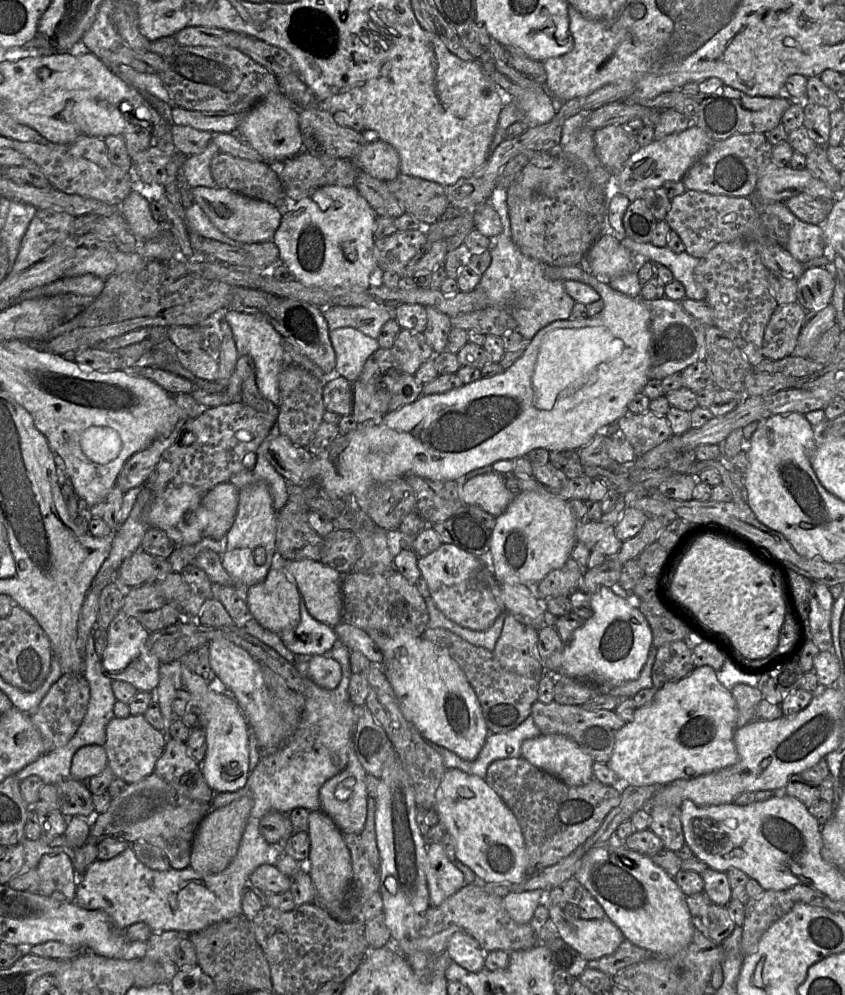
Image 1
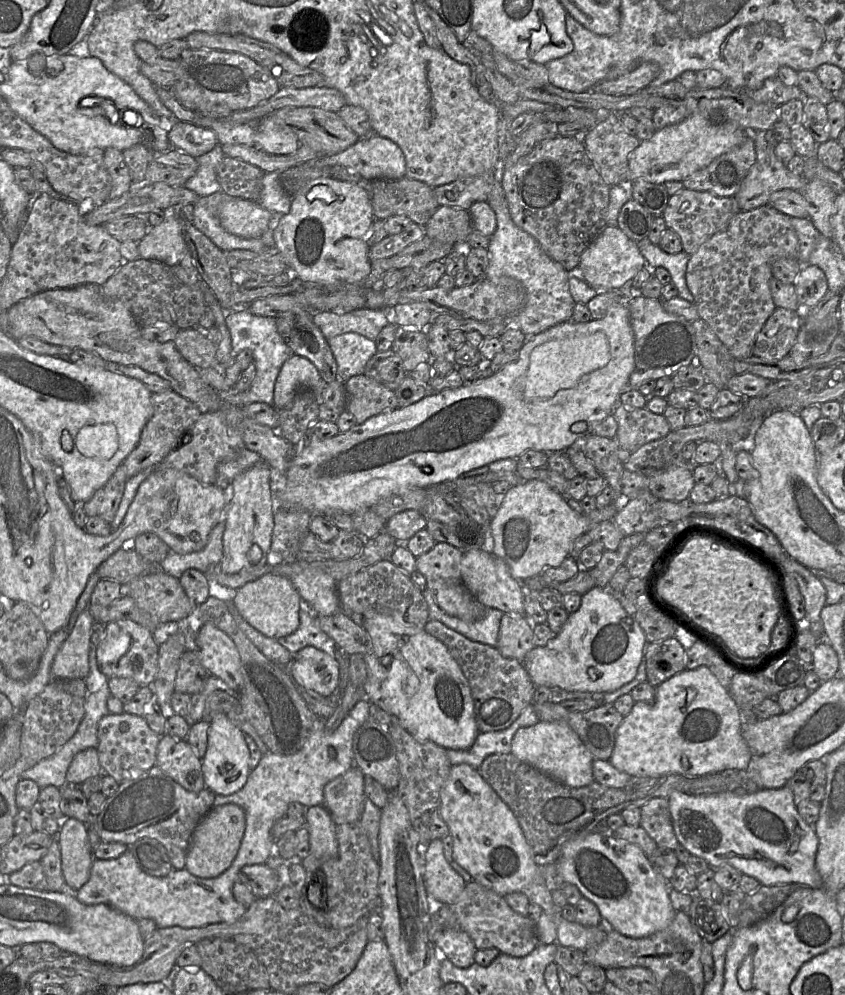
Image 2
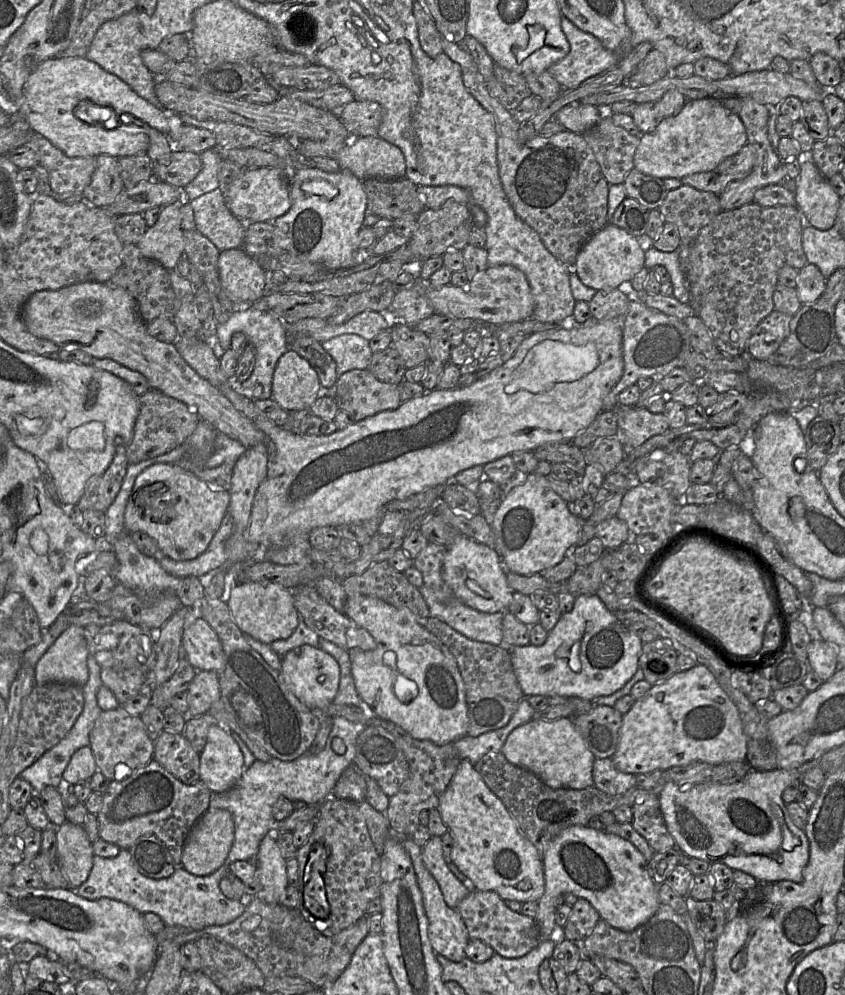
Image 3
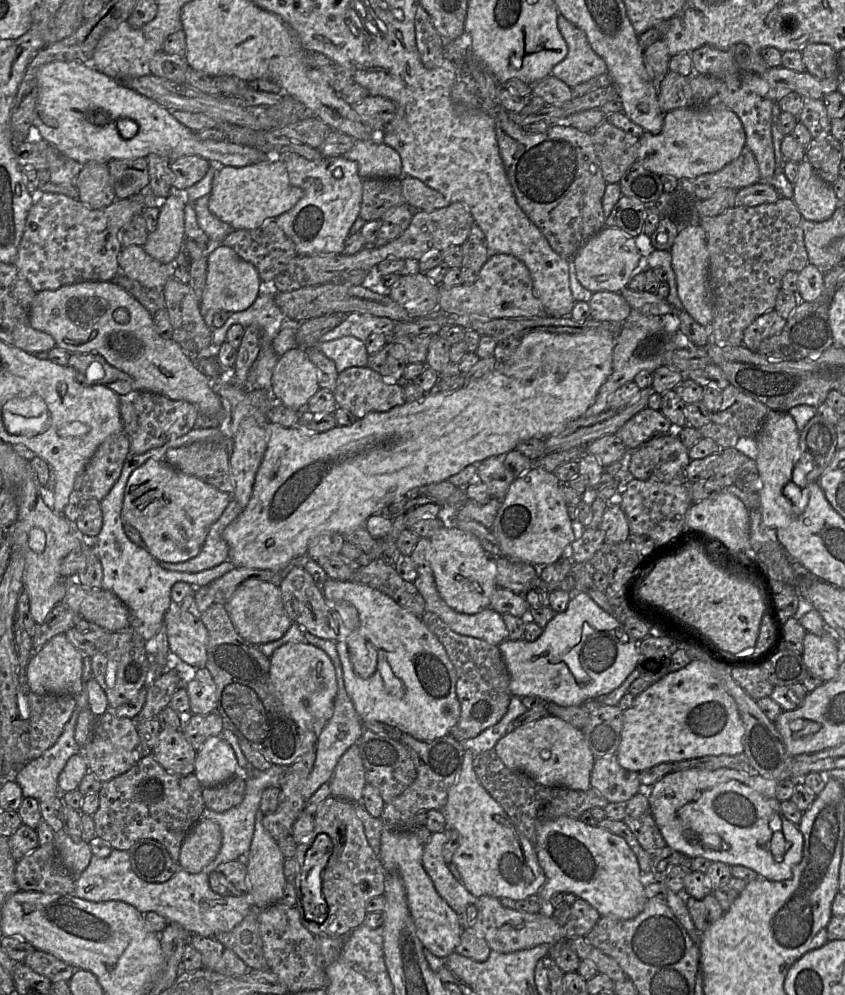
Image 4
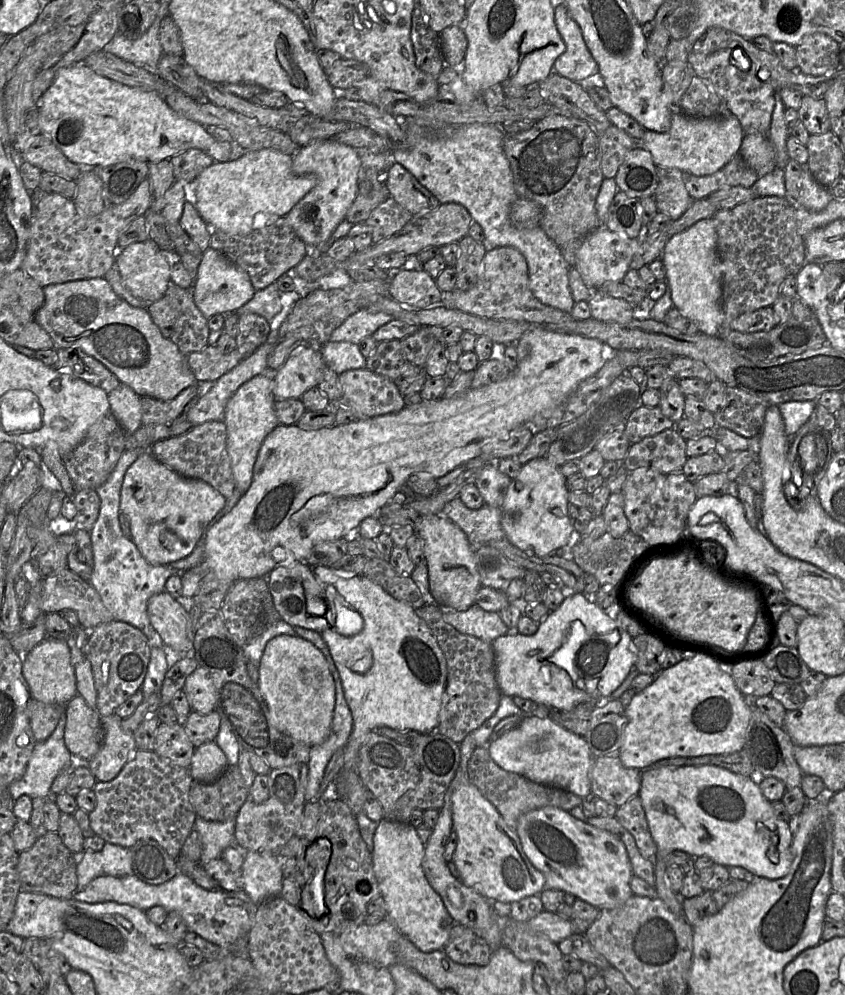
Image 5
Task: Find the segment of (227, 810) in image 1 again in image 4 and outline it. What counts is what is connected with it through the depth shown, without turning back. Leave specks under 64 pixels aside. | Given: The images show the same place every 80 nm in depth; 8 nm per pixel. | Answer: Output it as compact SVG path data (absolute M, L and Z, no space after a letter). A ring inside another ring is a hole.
M199 819L184 839L178 864L180 869L200 873L218 855L222 845L219 825L210 819Z

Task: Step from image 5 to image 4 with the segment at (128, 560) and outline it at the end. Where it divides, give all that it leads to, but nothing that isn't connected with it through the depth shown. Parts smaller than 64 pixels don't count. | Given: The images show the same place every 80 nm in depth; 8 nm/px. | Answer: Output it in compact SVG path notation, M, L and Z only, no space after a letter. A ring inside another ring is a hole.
M194 428L190 433L171 440L161 447L151 449L144 454L129 454L118 480L109 493L100 501L102 528L94 540L94 550L103 570L102 589L114 593L128 607L131 613L130 627L141 635L145 641L151 640L163 628L164 615L172 604L171 588L175 583L186 582L195 588L202 587L230 572L236 566L227 560L214 568L197 573L170 571L161 567L145 547L138 546L130 541L124 532L121 511L125 487L132 472L148 459L164 461L168 449L203 441L213 433L214 428Z

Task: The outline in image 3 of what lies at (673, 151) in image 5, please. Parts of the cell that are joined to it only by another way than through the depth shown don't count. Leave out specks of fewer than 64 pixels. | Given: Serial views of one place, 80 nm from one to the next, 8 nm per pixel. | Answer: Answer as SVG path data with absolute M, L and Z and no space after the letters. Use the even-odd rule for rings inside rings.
M704 98L687 100L681 111L659 120L653 132L641 134L634 155L634 168L638 171L660 179L684 177L714 170L723 160L738 153L747 143L747 134L740 117L726 108L721 99Z

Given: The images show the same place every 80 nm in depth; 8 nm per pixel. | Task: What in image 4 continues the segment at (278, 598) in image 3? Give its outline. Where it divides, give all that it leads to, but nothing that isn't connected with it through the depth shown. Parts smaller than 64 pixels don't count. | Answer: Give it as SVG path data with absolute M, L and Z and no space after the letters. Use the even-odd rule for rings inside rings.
M271 583L241 586L225 607L238 634L251 645L281 639L293 623L285 611L280 588Z

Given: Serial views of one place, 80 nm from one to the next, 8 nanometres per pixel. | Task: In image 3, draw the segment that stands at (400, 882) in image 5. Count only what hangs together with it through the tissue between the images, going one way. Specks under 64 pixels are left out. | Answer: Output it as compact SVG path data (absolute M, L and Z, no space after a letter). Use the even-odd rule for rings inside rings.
M401 837L401 842L408 853L417 877L417 883L422 893L423 906L428 918L428 936L434 951L450 961L460 962L466 958L465 948L470 940L467 928L456 909L449 907L443 898L441 890L423 863L422 848L411 837Z

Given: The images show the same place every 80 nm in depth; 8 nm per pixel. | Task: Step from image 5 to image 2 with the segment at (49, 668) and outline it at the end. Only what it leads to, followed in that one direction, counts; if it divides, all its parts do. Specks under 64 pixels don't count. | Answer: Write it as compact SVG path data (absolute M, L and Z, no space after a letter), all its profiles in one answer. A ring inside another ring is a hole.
M89 609L80 613L66 640L55 655L51 673L54 679L83 679L89 674L91 630L94 618Z

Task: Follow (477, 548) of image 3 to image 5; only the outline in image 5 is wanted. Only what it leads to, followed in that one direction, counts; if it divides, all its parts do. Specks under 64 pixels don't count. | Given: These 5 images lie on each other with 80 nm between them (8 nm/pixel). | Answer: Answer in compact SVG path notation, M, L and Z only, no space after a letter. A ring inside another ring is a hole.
M441 511L439 514L420 516L415 522L414 533L423 541L430 591L441 611L465 611L473 606L482 584L474 549L463 530Z

